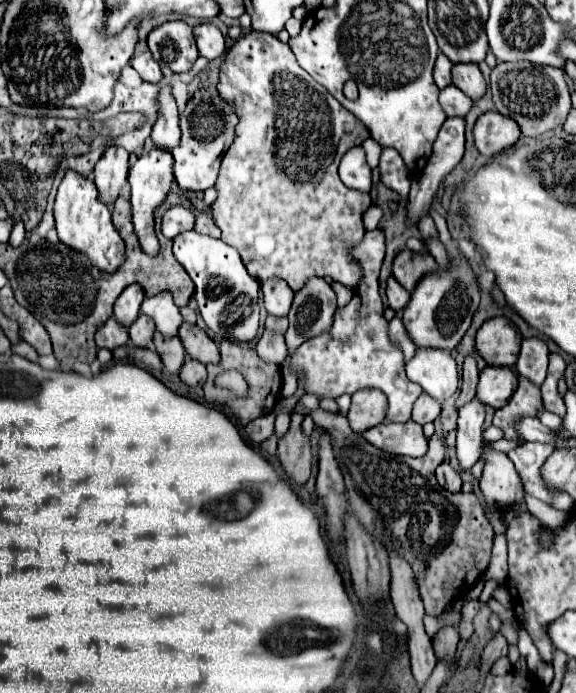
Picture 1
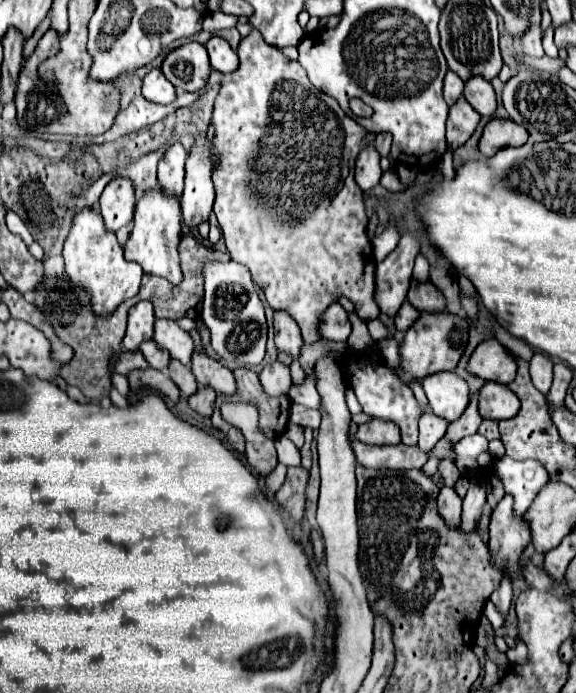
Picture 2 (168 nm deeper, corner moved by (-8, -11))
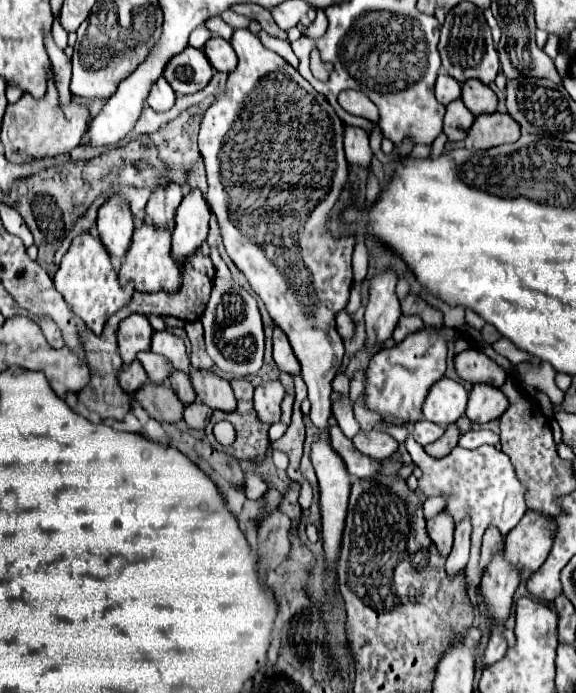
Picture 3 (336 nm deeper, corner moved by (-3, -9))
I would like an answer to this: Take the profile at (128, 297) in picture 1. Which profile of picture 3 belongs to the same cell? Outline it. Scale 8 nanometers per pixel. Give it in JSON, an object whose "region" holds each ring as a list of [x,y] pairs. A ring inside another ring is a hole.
{"region":[[[130,315],[118,329],[118,351],[124,365],[130,365],[140,351],[150,351],[150,337],[154,329],[144,315]]]}

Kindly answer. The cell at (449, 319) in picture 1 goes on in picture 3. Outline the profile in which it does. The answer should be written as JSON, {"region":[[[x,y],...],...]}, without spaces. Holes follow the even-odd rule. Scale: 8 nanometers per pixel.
{"region":[[[426,327],[418,333],[412,333],[402,343],[390,349],[380,349],[376,355],[372,355],[364,373],[366,407],[374,413],[380,413],[384,423],[394,425],[416,423],[422,417],[422,403],[430,391],[430,385],[440,381],[444,371],[446,371],[446,343],[438,335],[438,331]]]}

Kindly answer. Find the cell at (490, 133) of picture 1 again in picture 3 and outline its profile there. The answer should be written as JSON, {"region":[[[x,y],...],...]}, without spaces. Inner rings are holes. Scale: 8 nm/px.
{"region":[[[508,113],[478,115],[468,131],[468,139],[474,149],[490,149],[502,143],[514,143],[520,137],[520,125],[512,121]]]}

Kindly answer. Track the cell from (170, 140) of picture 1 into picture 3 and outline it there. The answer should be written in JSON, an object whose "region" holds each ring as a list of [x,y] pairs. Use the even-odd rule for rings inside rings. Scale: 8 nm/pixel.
{"region":[[[174,183],[152,191],[150,201],[146,205],[148,219],[156,227],[166,227],[172,231],[174,217],[176,217],[176,205],[180,205],[180,201],[182,201],[182,189]]]}

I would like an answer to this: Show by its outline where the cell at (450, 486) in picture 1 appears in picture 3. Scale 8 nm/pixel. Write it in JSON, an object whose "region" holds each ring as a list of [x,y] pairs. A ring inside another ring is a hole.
{"region":[[[438,513],[434,519],[428,521],[426,529],[428,529],[428,537],[432,537],[432,543],[436,545],[436,549],[440,549],[442,557],[448,557],[452,551],[452,533],[454,533],[454,525],[452,525],[452,517],[448,517],[448,513]]]}

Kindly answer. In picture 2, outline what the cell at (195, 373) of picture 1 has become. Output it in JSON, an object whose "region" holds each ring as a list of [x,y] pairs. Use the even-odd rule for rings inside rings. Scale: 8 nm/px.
{"region":[[[199,387],[191,397],[189,405],[191,409],[199,411],[201,415],[211,415],[213,413],[213,403],[215,403],[215,391],[211,387]]]}

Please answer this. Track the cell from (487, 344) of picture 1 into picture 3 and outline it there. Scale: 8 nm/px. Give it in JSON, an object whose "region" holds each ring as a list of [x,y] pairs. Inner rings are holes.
{"region":[[[476,349],[462,351],[454,357],[454,369],[460,379],[468,383],[488,383],[494,387],[502,387],[508,373],[496,365],[488,355]]]}

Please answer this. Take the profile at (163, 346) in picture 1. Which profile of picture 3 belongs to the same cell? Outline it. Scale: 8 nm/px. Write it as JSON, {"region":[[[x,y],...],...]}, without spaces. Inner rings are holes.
{"region":[[[172,371],[168,385],[172,387],[172,391],[178,395],[178,399],[182,401],[182,405],[190,405],[196,399],[196,393],[192,389],[190,383],[190,375],[188,373],[180,373],[180,371]]]}

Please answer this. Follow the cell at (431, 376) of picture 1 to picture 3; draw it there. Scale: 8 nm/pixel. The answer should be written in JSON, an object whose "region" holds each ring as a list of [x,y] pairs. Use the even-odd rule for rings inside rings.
{"region":[[[442,377],[438,383],[432,385],[426,401],[424,401],[424,419],[446,427],[456,423],[466,411],[468,393],[466,389],[452,379]]]}

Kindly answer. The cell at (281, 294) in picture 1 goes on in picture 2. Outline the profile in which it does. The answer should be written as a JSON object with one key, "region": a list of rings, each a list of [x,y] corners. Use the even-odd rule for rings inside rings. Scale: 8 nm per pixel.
{"region":[[[285,311],[275,313],[275,345],[279,351],[287,351],[293,357],[299,357],[299,349],[303,345],[297,321]]]}

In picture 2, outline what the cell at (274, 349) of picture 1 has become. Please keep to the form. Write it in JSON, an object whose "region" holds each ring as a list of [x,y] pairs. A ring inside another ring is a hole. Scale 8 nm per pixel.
{"region":[[[281,361],[265,365],[263,371],[259,373],[259,379],[261,379],[261,385],[263,385],[267,395],[289,393],[291,373],[289,373],[289,367],[285,363],[281,363]]]}

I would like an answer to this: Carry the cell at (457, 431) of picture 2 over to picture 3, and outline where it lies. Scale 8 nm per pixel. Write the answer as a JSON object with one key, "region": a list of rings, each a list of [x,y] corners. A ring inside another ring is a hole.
{"region":[[[448,425],[448,429],[444,431],[444,435],[442,435],[438,441],[426,445],[424,451],[426,451],[430,457],[436,457],[436,459],[446,457],[446,455],[458,445],[458,439],[460,439],[458,427],[456,427],[456,425]]]}

